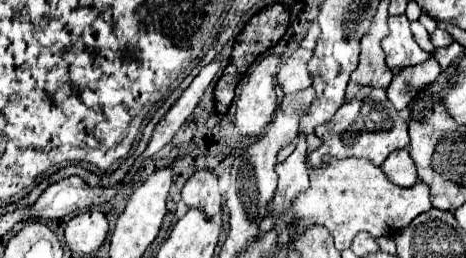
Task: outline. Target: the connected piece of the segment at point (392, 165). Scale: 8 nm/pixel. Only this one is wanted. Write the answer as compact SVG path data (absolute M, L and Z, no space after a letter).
M397 149L393 151L385 163L381 165L381 169L387 173L387 177L399 185L399 187L409 187L417 181L417 169L415 169L415 163L409 155L407 149Z

